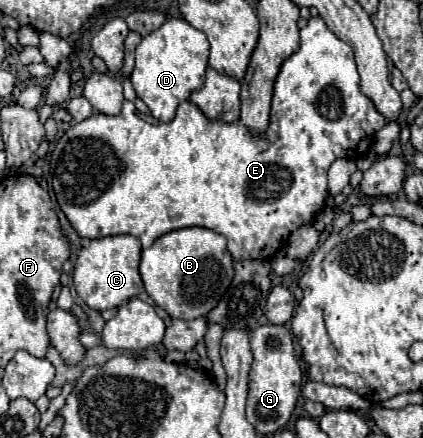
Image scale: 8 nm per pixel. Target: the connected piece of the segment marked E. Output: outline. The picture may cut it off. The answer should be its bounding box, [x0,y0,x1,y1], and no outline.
[49,16,387,262]

